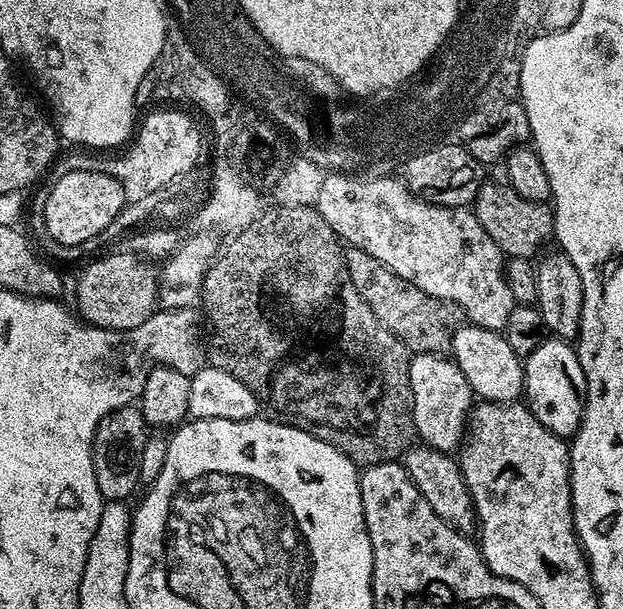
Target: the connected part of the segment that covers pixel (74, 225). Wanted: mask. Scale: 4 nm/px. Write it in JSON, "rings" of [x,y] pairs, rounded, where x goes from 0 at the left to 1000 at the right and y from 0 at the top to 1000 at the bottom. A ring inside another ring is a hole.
{"rings":[[[135,278],[104,284],[104,291],[80,302],[79,312],[82,315],[69,333],[69,373],[75,378],[77,389],[101,406],[127,406],[132,399],[133,404],[144,401],[146,392],[156,389],[156,383],[162,383],[162,376],[169,376],[169,369],[175,369],[175,363],[181,363],[181,356],[194,350],[197,335],[205,332],[204,319],[194,310],[189,297],[164,278]]]}

